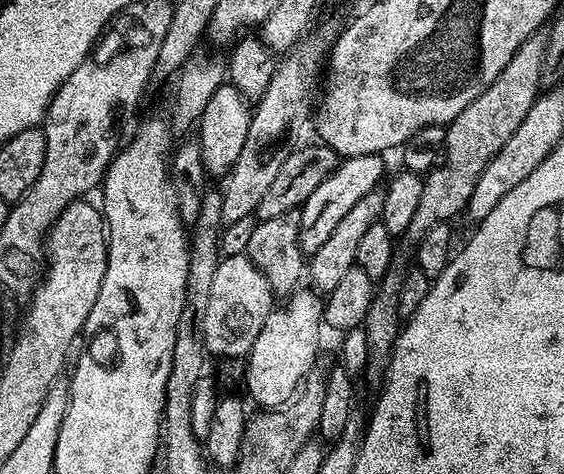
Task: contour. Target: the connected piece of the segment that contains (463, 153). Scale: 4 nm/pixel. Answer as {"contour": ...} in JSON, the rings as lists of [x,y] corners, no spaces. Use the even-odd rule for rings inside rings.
{"contour":[[[537,32],[521,44],[518,52],[510,58],[510,64],[502,68],[502,72],[454,120],[447,123],[444,132],[444,148],[442,151],[442,161],[433,166],[424,178],[424,187],[420,197],[418,208],[414,212],[414,217],[410,220],[410,228],[402,236],[402,242],[408,248],[415,248],[434,228],[443,222],[451,223],[455,214],[465,213],[470,196],[474,192],[474,184],[478,184],[478,176],[494,160],[494,156],[514,136],[514,131],[518,129],[518,124],[526,120],[526,112],[536,103],[538,95],[541,93],[540,76],[546,72],[545,58],[547,56],[548,35],[544,32]]]}

